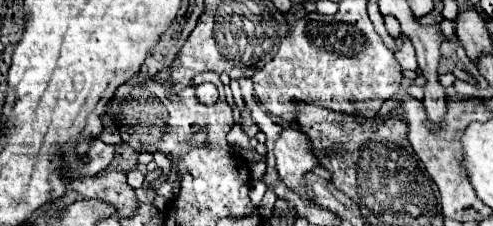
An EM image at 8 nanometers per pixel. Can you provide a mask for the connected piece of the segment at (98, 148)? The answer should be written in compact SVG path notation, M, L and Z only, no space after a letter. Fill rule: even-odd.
M95 140L95 142L91 142L91 148L89 148L89 160L81 160L79 174L85 178L95 176L101 170L105 170L113 158L115 158L115 146L109 146L101 140Z

